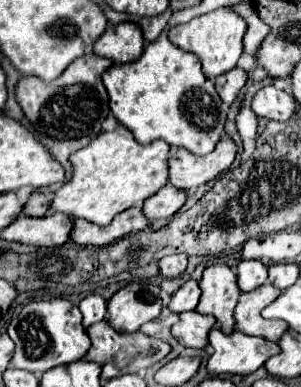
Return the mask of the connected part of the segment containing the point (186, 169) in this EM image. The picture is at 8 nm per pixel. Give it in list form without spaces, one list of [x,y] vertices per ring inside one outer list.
[[[221,139],[215,149],[203,157],[191,155],[189,151],[183,151],[181,147],[169,149],[167,165],[169,165],[169,183],[175,189],[191,191],[199,185],[205,185],[213,179],[217,179],[221,173],[225,173],[233,159],[235,159],[237,147],[231,139]]]

